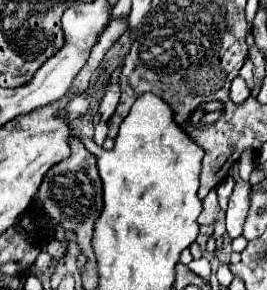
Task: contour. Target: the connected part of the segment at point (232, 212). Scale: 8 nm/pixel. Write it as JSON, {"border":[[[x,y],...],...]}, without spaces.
{"border":[[[237,163],[231,165],[229,175],[235,179],[235,187],[233,187],[233,193],[229,197],[229,207],[227,207],[227,235],[231,239],[235,239],[243,231],[243,221],[245,221],[245,215],[249,209],[251,185],[239,177]]]}

